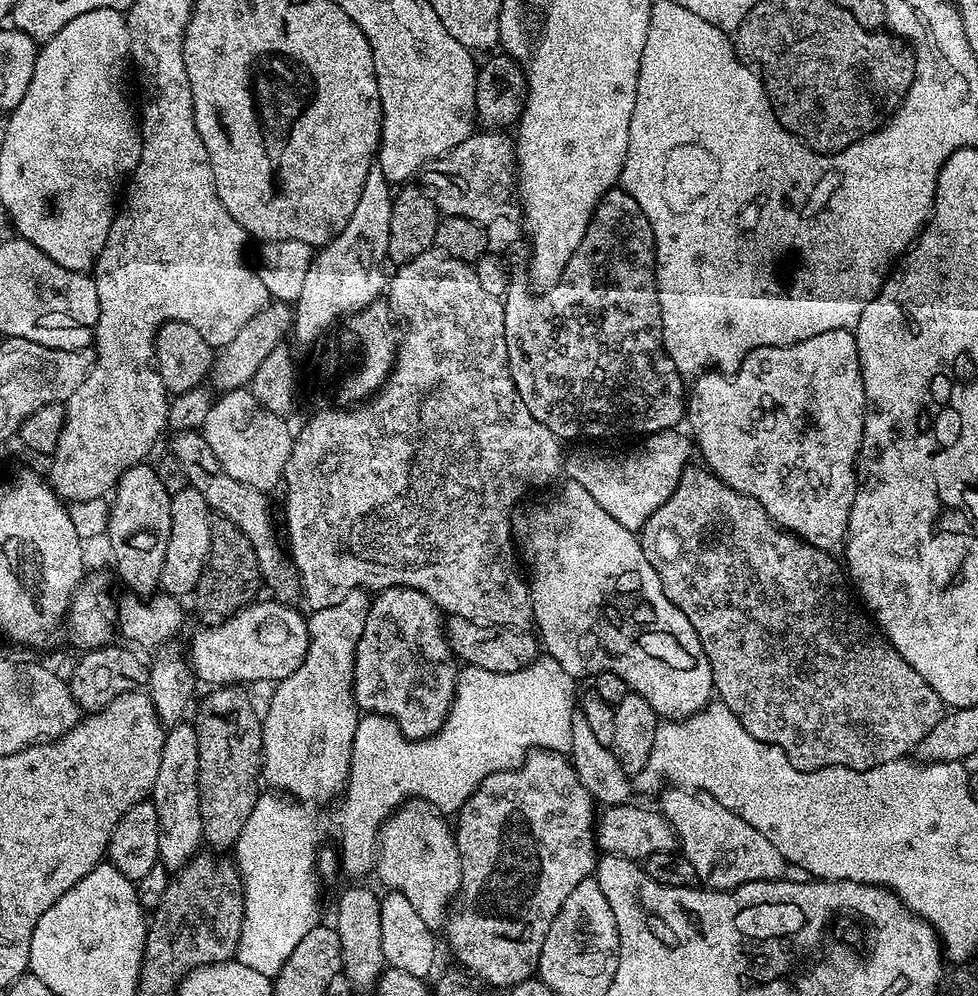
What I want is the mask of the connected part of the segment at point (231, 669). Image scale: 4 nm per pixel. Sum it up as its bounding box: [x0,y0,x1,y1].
[190,598,310,686]

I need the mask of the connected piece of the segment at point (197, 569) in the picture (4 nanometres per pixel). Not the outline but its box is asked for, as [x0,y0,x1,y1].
[160,488,214,598]

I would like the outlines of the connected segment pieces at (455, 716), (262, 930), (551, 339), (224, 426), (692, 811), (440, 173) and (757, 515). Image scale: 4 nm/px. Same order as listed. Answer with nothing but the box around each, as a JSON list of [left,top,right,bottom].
[[340,654,578,876],[234,790,322,978],[502,186,686,442],[202,387,294,494],[658,786,786,892],[418,130,518,226],[639,466,946,771]]

